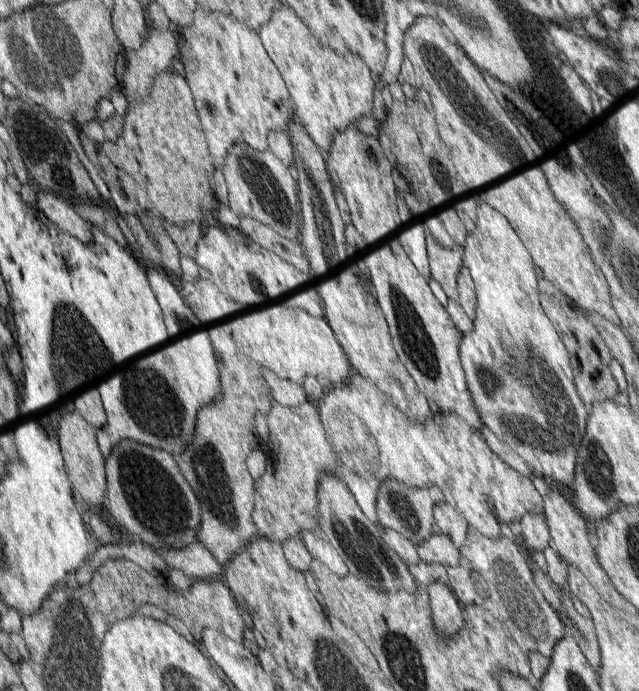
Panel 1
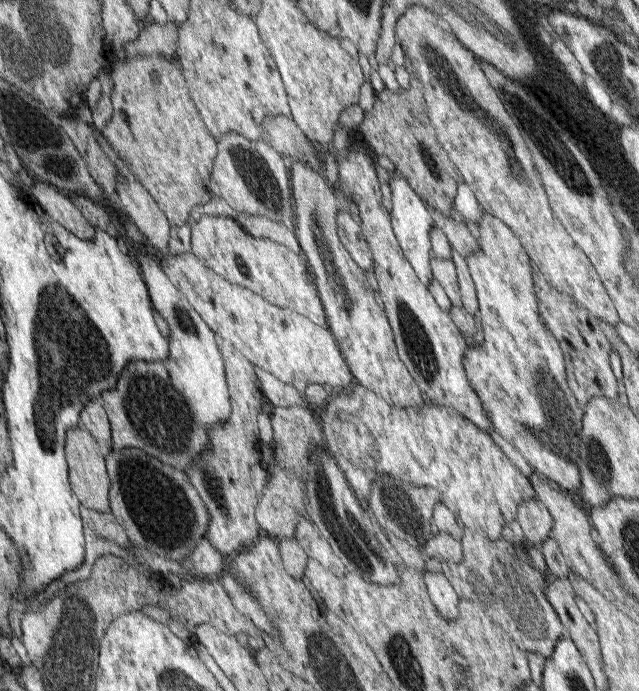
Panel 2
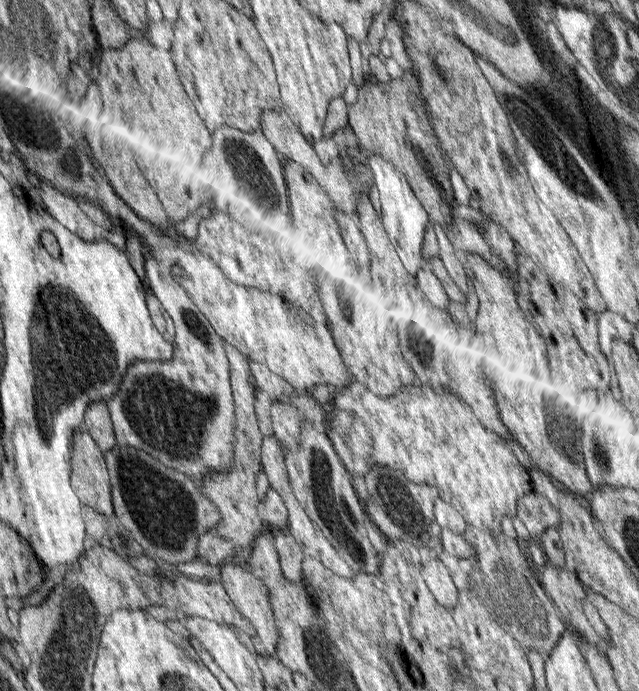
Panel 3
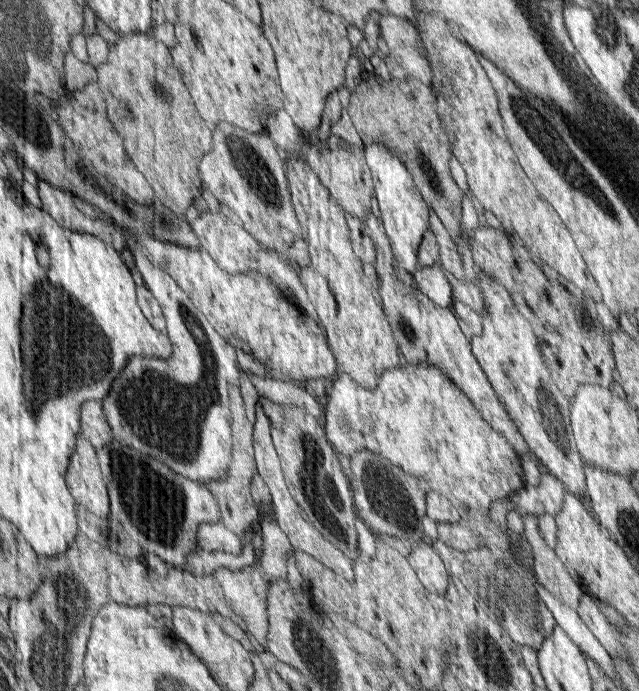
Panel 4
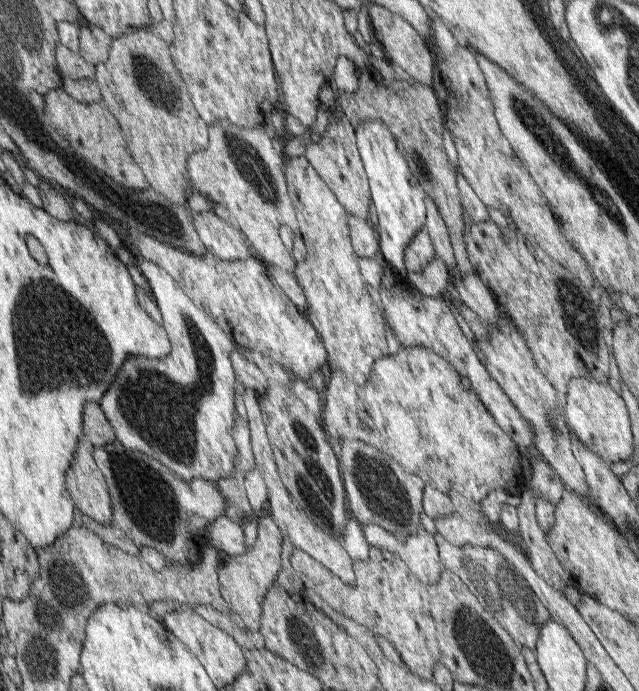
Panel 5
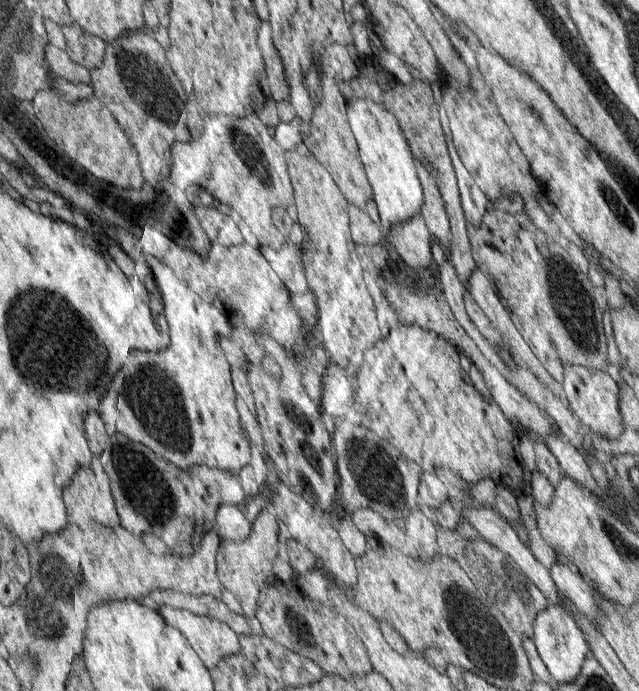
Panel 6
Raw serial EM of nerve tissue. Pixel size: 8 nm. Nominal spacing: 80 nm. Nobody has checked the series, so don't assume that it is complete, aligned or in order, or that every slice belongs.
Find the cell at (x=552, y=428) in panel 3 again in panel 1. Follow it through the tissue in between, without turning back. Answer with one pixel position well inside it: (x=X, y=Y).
(x=520, y=378)

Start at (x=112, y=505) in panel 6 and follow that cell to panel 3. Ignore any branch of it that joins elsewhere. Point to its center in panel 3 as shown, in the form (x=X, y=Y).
(x=92, y=479)

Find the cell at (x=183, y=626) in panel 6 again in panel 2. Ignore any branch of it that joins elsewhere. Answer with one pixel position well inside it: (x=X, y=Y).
(x=241, y=666)

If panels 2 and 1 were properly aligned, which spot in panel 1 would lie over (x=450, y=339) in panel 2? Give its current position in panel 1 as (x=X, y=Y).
(x=444, y=328)

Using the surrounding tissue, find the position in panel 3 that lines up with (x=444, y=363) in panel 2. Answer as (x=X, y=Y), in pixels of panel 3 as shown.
(x=449, y=364)

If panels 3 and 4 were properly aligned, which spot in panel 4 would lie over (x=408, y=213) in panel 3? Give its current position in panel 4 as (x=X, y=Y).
(x=412, y=215)

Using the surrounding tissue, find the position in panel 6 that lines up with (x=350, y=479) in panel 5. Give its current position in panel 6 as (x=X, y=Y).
(x=352, y=471)

